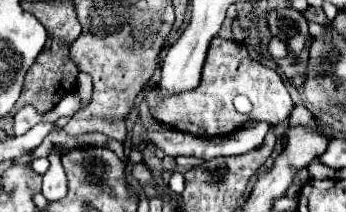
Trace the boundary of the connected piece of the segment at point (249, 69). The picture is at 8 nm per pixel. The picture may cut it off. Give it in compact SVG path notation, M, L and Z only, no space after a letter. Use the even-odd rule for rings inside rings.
M214 37L206 63L202 69L202 79L198 87L190 91L180 91L180 93L166 93L160 95L160 85L148 85L142 89L144 101L150 107L150 113L164 125L170 125L172 129L190 133L190 135L200 135L200 137L212 137L212 135L228 135L234 129L242 127L248 119L254 121L266 121L270 125L278 125L290 117L290 111L294 109L294 101L280 79L280 75L272 69L266 69L258 61L254 61L246 47L242 43L236 43L232 39L222 39ZM236 95L246 95L252 103L252 113L242 115L234 109L232 99Z

